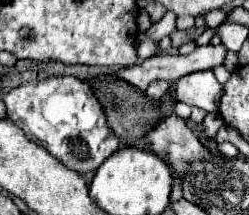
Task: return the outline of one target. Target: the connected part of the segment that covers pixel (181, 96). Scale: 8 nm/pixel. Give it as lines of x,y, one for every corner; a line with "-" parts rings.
212,70
192,72
176,82
176,98
190,106
204,108
206,112
218,112
220,92
222,86

